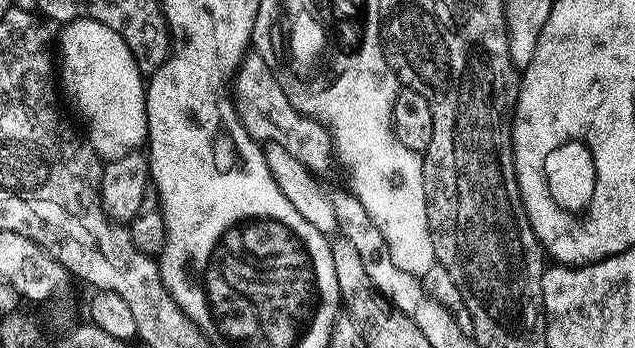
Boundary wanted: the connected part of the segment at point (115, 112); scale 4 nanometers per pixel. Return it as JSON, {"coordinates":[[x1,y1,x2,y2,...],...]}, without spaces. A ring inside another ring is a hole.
{"coordinates":[[89,18,73,19,61,28,60,83,74,98,74,107,86,122,85,134,103,160,121,155,147,140,146,83,124,37,106,24]]}

